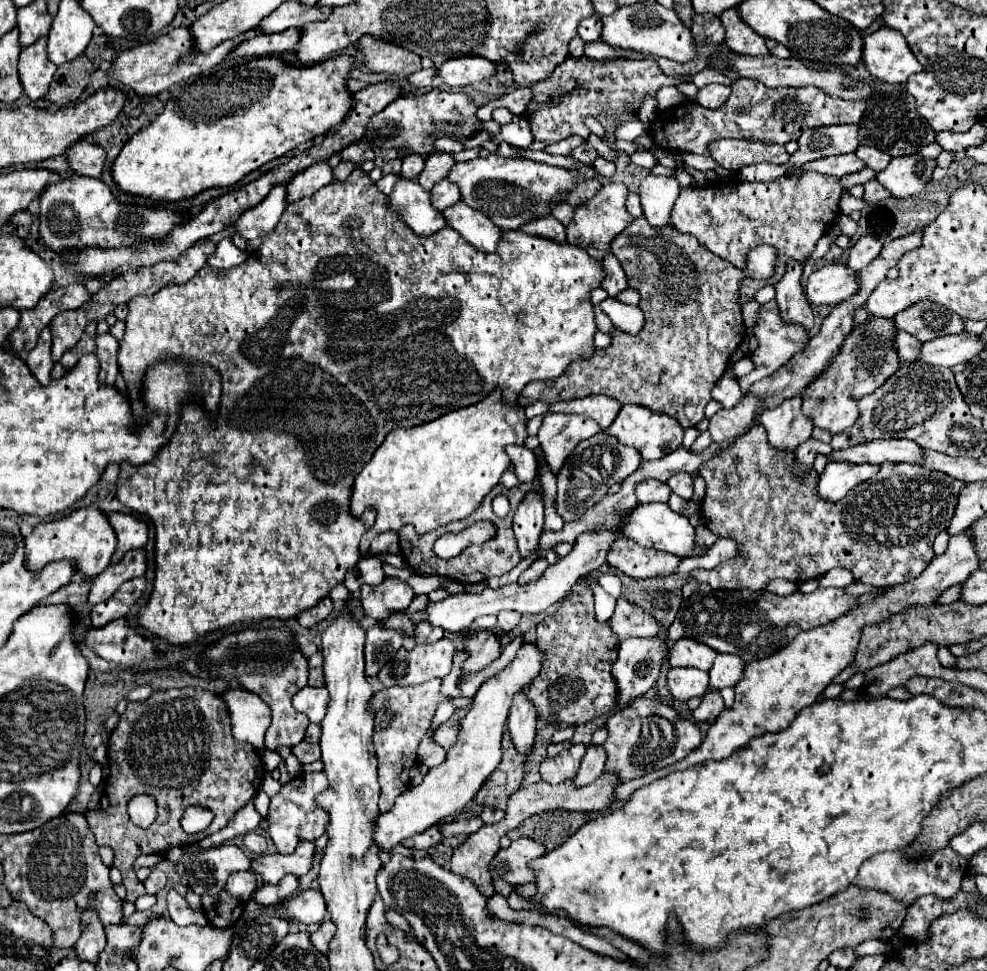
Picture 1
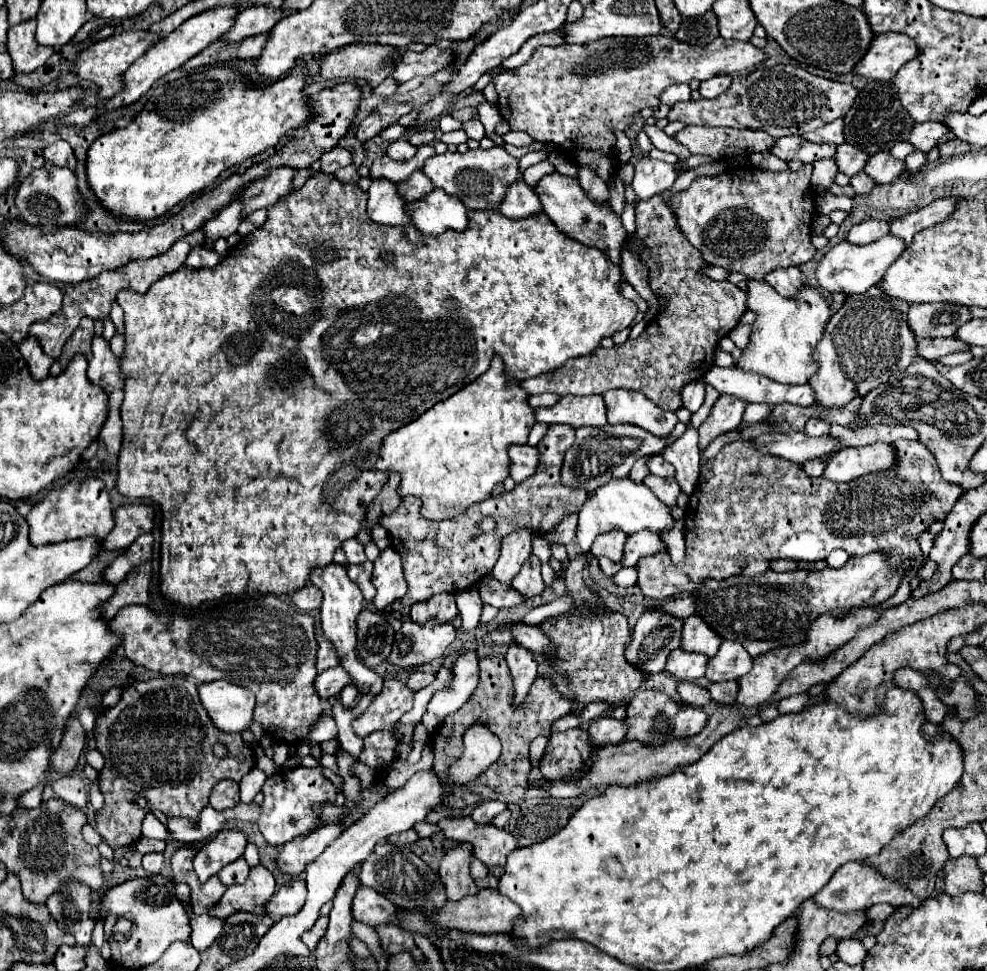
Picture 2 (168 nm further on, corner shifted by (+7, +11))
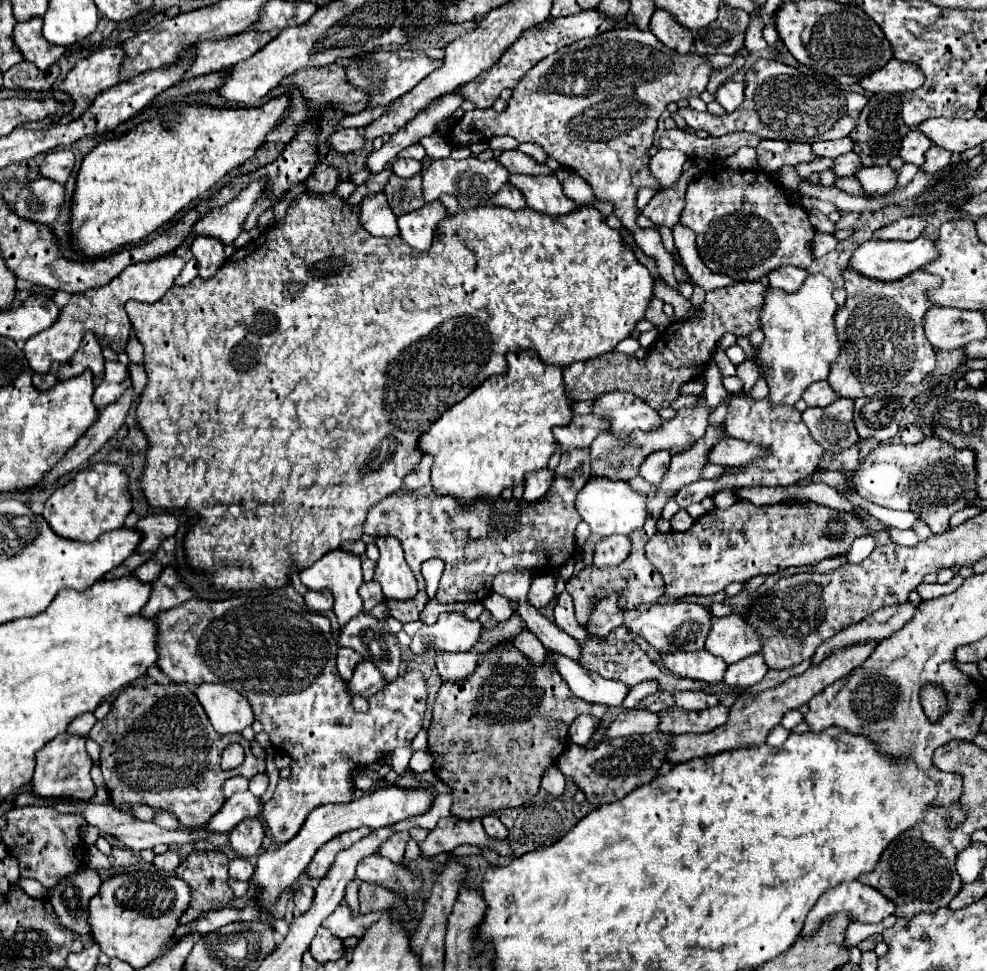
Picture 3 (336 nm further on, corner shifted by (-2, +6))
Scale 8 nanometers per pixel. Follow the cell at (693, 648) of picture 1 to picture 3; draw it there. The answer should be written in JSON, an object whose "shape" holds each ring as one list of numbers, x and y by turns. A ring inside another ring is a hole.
{"shape":[[739,614,715,618,705,640,705,650,721,656,727,664,733,664,749,654,757,654,759,648,759,636,743,622]]}

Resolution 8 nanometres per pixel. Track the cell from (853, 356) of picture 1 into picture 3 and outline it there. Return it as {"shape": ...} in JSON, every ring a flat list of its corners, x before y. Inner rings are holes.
{"shape":[[845,270,843,276,845,276,847,302,843,308,837,310,835,316,841,354,837,362,833,362,833,368,827,376,831,390,837,392,839,398,857,400,857,398,871,398,877,390,897,386,903,382,907,384,923,382,935,370,935,348,925,338,921,318,933,306,925,296,925,288,935,288,937,284,941,284,937,276,927,276,927,272,917,270,893,284,877,284,877,280,865,280,857,276,857,272,849,272,849,270]]}

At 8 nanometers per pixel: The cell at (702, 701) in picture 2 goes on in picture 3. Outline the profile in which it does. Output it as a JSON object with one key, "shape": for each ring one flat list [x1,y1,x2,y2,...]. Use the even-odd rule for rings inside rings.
{"shape":[[689,690,689,692,675,692,675,706,683,708,683,710,705,710,705,708,713,708,719,704,717,696,715,694,709,694,709,692,695,692,695,690]]}

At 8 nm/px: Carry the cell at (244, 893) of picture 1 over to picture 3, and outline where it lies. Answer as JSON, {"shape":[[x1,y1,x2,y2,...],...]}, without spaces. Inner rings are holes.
{"shape":[[233,858,229,862,229,878,231,880,251,880,255,868,249,860,245,858]]}

